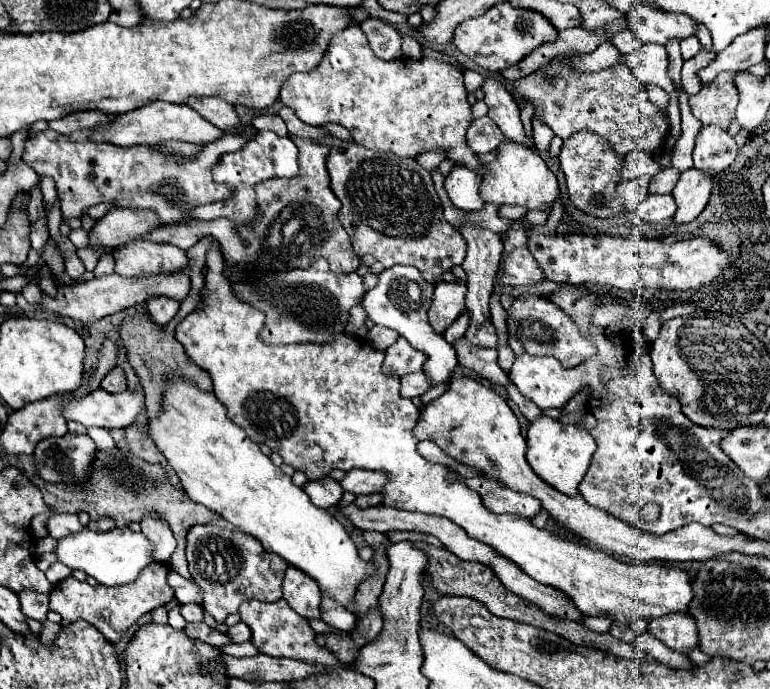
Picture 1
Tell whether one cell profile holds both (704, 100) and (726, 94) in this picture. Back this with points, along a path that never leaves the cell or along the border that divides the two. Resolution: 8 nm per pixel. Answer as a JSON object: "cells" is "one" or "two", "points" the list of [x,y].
{"cells":"one","points":[[716,103]]}

